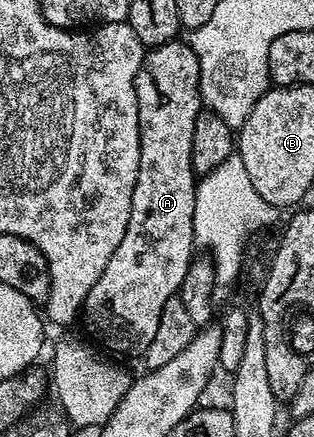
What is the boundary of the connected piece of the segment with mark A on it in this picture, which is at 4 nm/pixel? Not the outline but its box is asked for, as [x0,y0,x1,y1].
[82,40,202,355]

